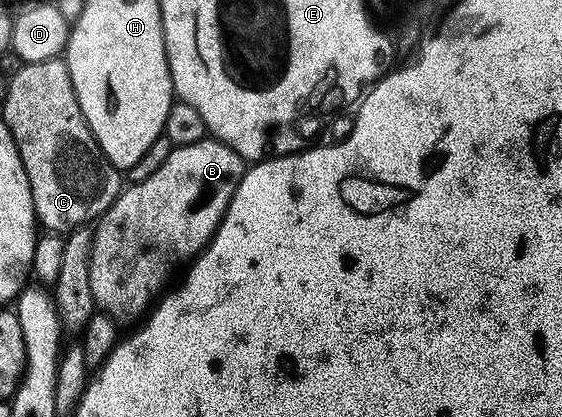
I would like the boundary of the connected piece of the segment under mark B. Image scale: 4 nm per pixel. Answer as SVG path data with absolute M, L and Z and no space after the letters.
M216 139L179 145L168 151L170 153L150 177L122 188L115 203L111 203L111 207L95 225L89 264L93 304L118 323L129 321L132 317L140 318L162 296L163 290L170 284L169 276L205 250L209 240L217 233L219 223L247 168L242 157Z

